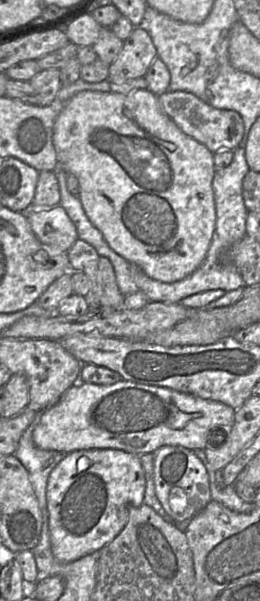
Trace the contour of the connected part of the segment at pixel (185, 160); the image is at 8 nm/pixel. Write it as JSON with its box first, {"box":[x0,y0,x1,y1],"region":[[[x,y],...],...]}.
{"box":[53,89,216,283],"region":[[[138,89],[129,94],[84,90],[78,92],[58,107],[53,127],[53,145],[60,168],[74,174],[79,181],[78,198],[89,221],[100,231],[103,238],[118,255],[137,265],[148,277],[160,282],[172,283],[193,273],[203,262],[209,249],[216,224],[216,207],[212,180],[216,167],[213,153],[203,144],[186,135],[162,110],[158,95],[148,89]]]}

